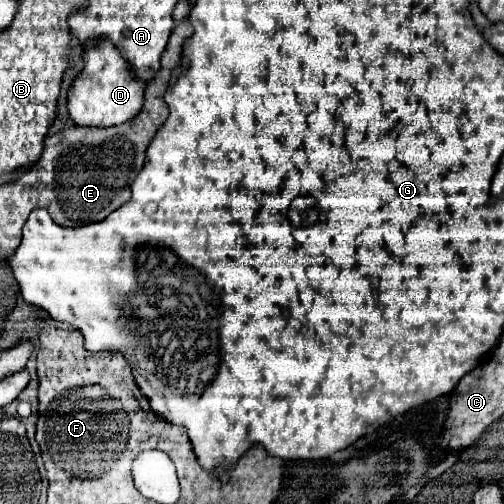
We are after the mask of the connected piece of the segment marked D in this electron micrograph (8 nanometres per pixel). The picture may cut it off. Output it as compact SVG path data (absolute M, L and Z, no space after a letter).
M107 38L81 46L83 68L67 92L67 110L77 126L117 126L139 114L143 106L145 82L139 80L119 50Z

